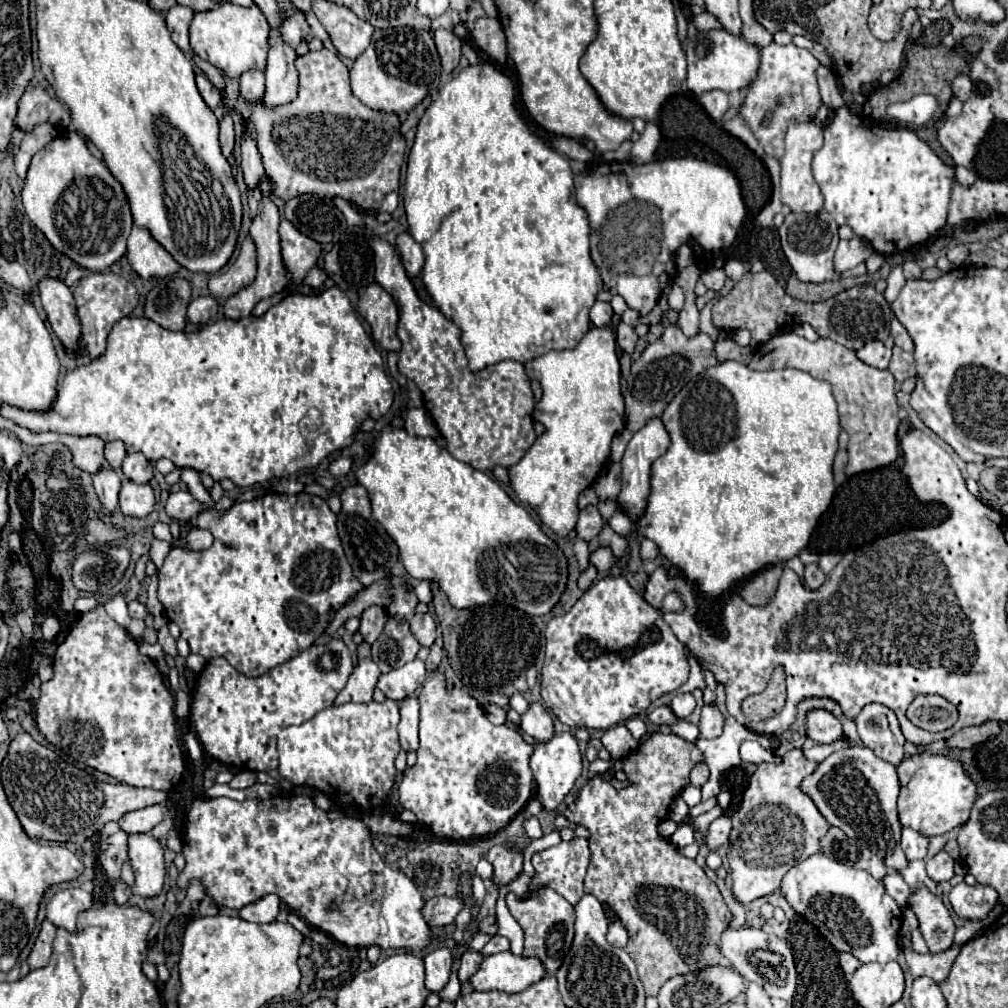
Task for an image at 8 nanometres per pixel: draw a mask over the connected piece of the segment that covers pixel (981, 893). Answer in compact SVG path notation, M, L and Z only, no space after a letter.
M959 883L951 889L949 901L953 911L963 919L983 919L997 905L997 891L985 885Z

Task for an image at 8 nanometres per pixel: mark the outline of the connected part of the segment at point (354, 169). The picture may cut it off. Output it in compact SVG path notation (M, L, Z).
M325 47L297 57L295 69L299 73L299 91L291 103L267 107L263 101L251 103L243 95L235 101L235 109L243 121L243 131L257 139L261 163L273 183L273 195L283 201L305 193L327 199L341 197L361 209L377 209L387 193L399 189L399 171L405 157L405 139L399 133L399 117L365 107L351 93L349 69L341 63L337 53Z

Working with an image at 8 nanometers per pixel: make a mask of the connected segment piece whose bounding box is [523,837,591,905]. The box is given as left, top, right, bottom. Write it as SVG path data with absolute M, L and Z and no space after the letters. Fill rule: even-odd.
M579 837L579 839L573 839L569 843L561 841L559 845L555 847L549 847L545 851L537 851L533 853L531 857L531 863L535 867L535 873L531 877L531 883L529 883L529 891L525 893L523 899L527 899L533 891L541 889L543 887L549 887L549 889L555 889L561 897L565 897L571 905L577 905L579 899L585 895L583 893L583 879L585 879L585 871L587 871L587 865L589 865L589 847L587 847L587 839Z

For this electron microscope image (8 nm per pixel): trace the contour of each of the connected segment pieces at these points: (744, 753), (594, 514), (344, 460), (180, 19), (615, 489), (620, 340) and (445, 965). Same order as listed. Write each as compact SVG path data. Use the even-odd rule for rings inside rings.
M745 741L741 744L741 759L742 762L754 764L762 762L780 763L782 761L781 756L764 749L756 741Z
M589 505L585 509L579 511L579 521L577 521L577 535L585 541L591 541L593 537L597 537L603 529L603 517L599 513L597 507Z
M340 457L337 460L333 461L328 470L336 478L345 476L348 472L351 471L352 467L356 462L347 457Z
M175 5L167 11L167 29L171 33L171 39L185 53L191 53L191 49L189 49L189 23L191 23L193 15L195 13L189 11L189 7L181 7L181 5Z
M611 463L605 477L595 481L595 491L599 499L617 499L621 491L621 463Z
M619 323L617 325L617 345L623 353L631 355L635 351L635 345L637 345L637 335L633 331L633 327L625 325L625 323Z
M437 947L435 951L427 953L423 961L425 961L425 971L427 971L427 979L425 979L427 989L433 993L441 991L449 981L449 973L453 965L451 951L447 947Z

